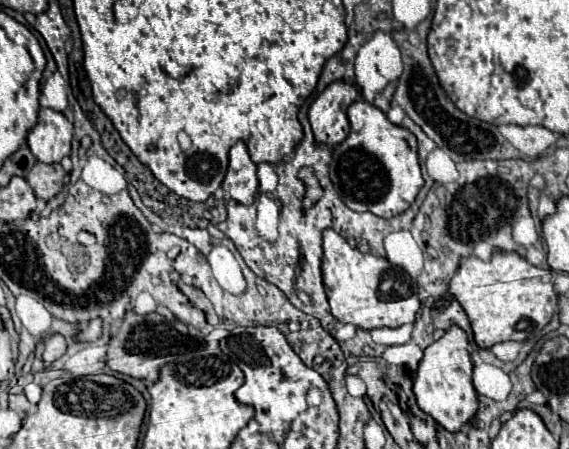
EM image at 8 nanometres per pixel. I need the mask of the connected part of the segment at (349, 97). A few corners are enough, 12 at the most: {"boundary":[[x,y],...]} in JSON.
{"boundary":[[332,81],[308,111],[316,141],[336,145],[350,131],[356,83]]}

